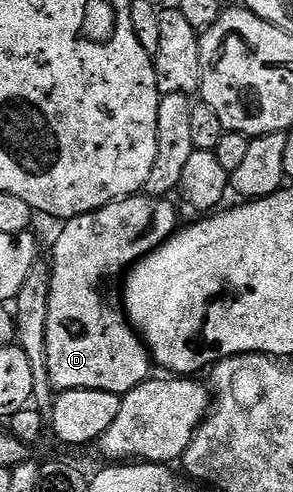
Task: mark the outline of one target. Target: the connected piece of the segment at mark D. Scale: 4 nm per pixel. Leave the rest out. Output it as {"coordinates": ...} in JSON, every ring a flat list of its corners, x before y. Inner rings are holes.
{"coordinates":[[138,193,135,195,128,195,125,199,117,199,113,203,103,205,99,209,95,209,91,213,83,213,79,217,68,220,64,224,65,227,57,235,57,240,53,243,53,259,51,258,51,274,49,276,49,312,47,313,47,369,49,370,49,384,53,386,54,392,60,393,63,391,70,391,71,389,99,389,107,393,115,393,123,396,131,389,135,389,139,384,144,383,146,379,150,378,151,371,151,356,149,348,142,342,140,335,129,326,126,316,120,310,117,311,108,303,107,300,101,296,101,282,104,281,108,275,120,276,122,272,133,266,137,260,142,259,145,255,160,247,162,243,166,243,173,232,178,230,179,222,177,223,177,211,169,204,170,200,165,197,158,197,156,195,146,195]]}

